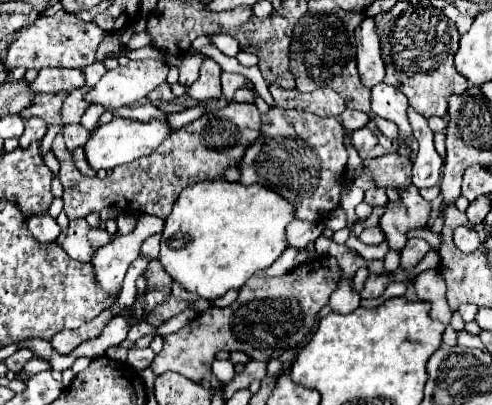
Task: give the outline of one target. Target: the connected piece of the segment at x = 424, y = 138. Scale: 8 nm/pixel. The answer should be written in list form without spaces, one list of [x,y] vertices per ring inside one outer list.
[[[409,106],[407,116],[409,116],[413,136],[419,142],[419,154],[413,162],[413,184],[417,188],[435,186],[439,180],[443,158],[437,154],[433,146],[433,132],[427,126],[427,118],[423,118],[415,108]]]

